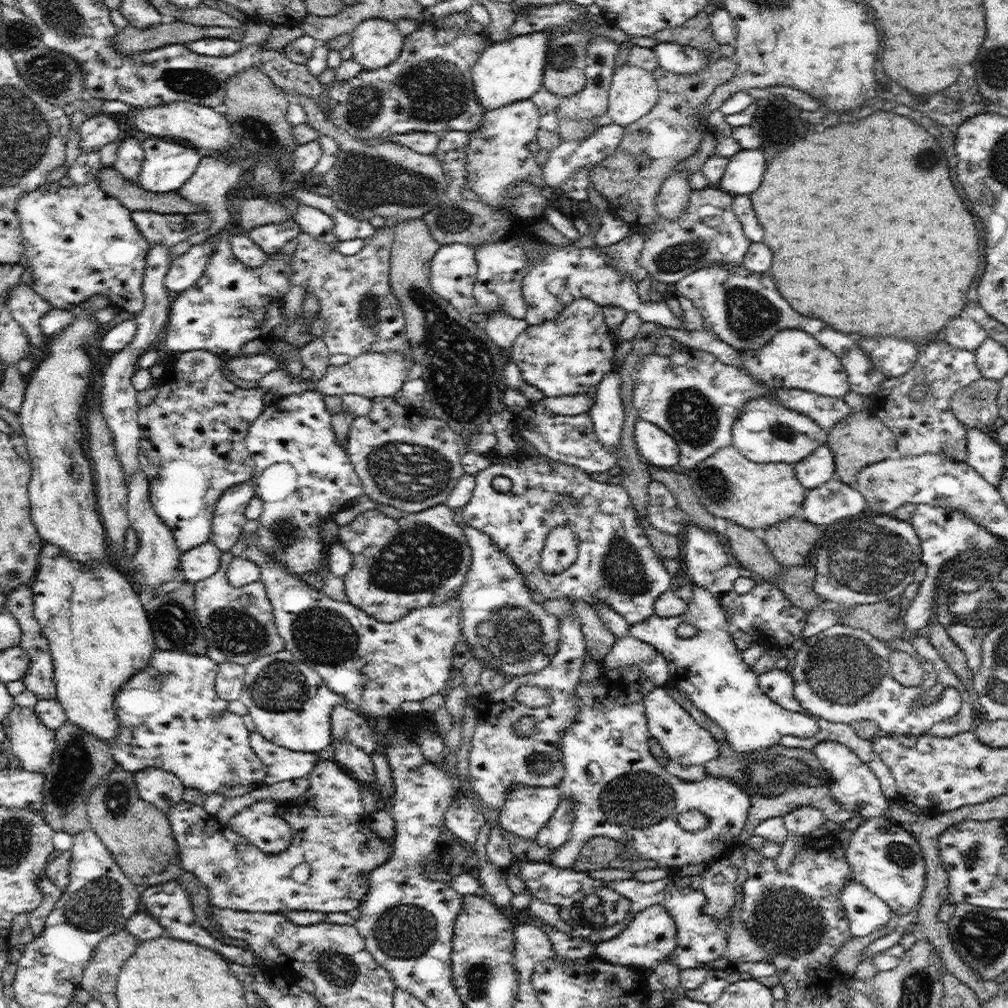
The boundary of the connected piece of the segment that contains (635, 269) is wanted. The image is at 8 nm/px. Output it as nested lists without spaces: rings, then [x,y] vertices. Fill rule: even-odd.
[[[630,232],[624,240],[609,247],[604,246],[600,241],[601,250],[607,254],[609,262],[623,274],[631,274],[635,280],[640,281],[649,276],[649,272],[639,263],[643,244],[643,235],[634,232]]]

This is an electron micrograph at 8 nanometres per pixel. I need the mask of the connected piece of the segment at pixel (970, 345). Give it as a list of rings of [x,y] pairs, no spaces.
[[[964,314],[951,318],[943,331],[948,344],[969,351],[980,348],[989,337],[978,322]]]

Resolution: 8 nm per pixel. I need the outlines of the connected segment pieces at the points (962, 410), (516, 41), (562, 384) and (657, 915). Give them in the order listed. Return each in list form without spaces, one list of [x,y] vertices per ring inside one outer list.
[[[982,377],[952,395],[952,413],[966,428],[986,430],[999,416],[996,407],[999,391],[1000,382]]]
[[[548,31],[513,36],[487,46],[471,68],[475,97],[487,111],[502,108],[517,100],[530,99],[543,85],[546,51],[549,49]]]
[[[589,298],[573,300],[554,320],[539,325],[527,326],[526,330],[514,341],[511,350],[511,362],[518,366],[522,380],[527,384],[536,386],[545,397],[592,395],[596,396],[596,387],[604,379],[604,375],[618,370],[615,364],[616,354],[615,338],[604,321],[602,306]]]
[[[654,905],[642,913],[634,915],[626,927],[616,938],[597,943],[594,954],[598,958],[622,966],[638,965],[654,969],[659,961],[666,959],[675,949],[677,943],[676,923],[668,915],[668,911],[660,905]]]

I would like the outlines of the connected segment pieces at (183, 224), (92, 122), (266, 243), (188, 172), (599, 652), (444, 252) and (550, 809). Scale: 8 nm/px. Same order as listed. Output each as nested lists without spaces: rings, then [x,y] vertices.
[[[134,210],[131,217],[149,248],[154,248],[157,244],[172,248],[211,225],[211,216],[205,212],[160,214],[151,210]]]
[[[100,112],[85,120],[79,127],[81,151],[99,151],[106,144],[118,141],[123,135],[116,118]]]
[[[290,218],[281,223],[257,226],[250,231],[248,236],[260,246],[264,253],[270,255],[277,253],[288,240],[296,238],[300,231],[299,224],[293,218]]]
[[[154,136],[146,138],[142,143],[144,159],[138,175],[138,182],[142,188],[152,192],[166,193],[176,191],[194,174],[202,154],[198,154],[192,146],[186,146],[179,141]]]
[[[575,598],[572,607],[582,622],[587,652],[594,660],[602,662],[617,642],[614,633],[603,623],[591,604]]]
[[[462,243],[441,245],[431,260],[430,282],[434,292],[447,300],[463,317],[481,312],[473,295],[473,282],[477,275],[475,251],[472,246]]]
[[[512,786],[511,791],[505,794],[503,805],[497,810],[499,826],[520,838],[535,840],[540,829],[552,818],[561,795],[558,786]]]

